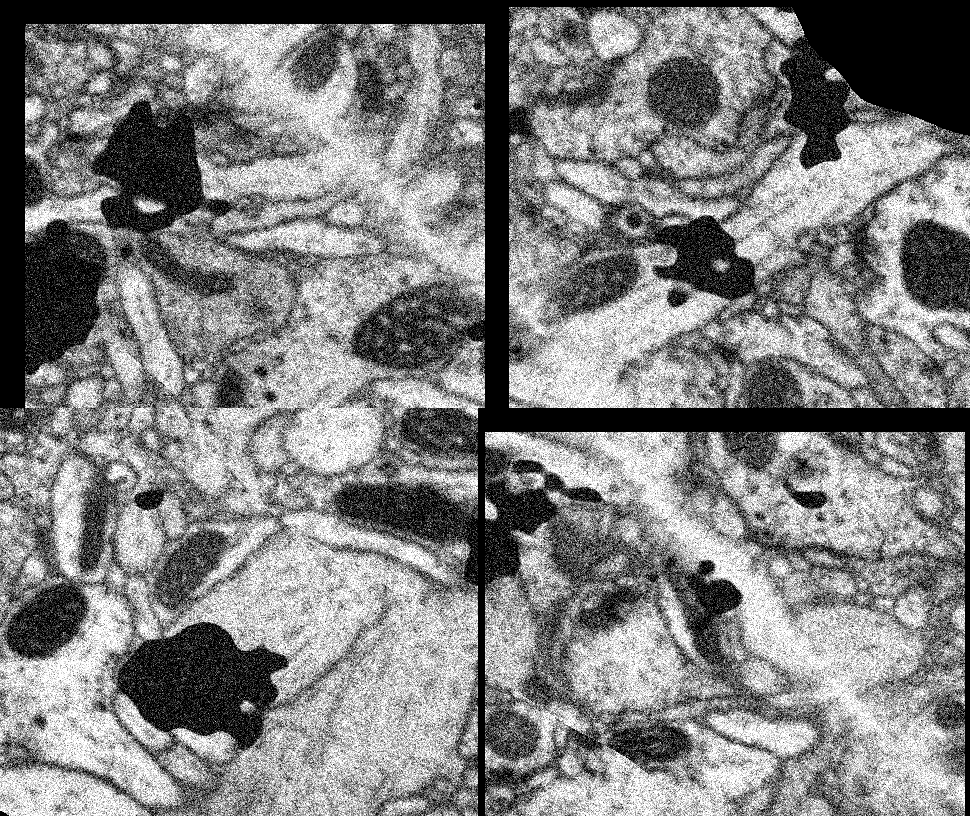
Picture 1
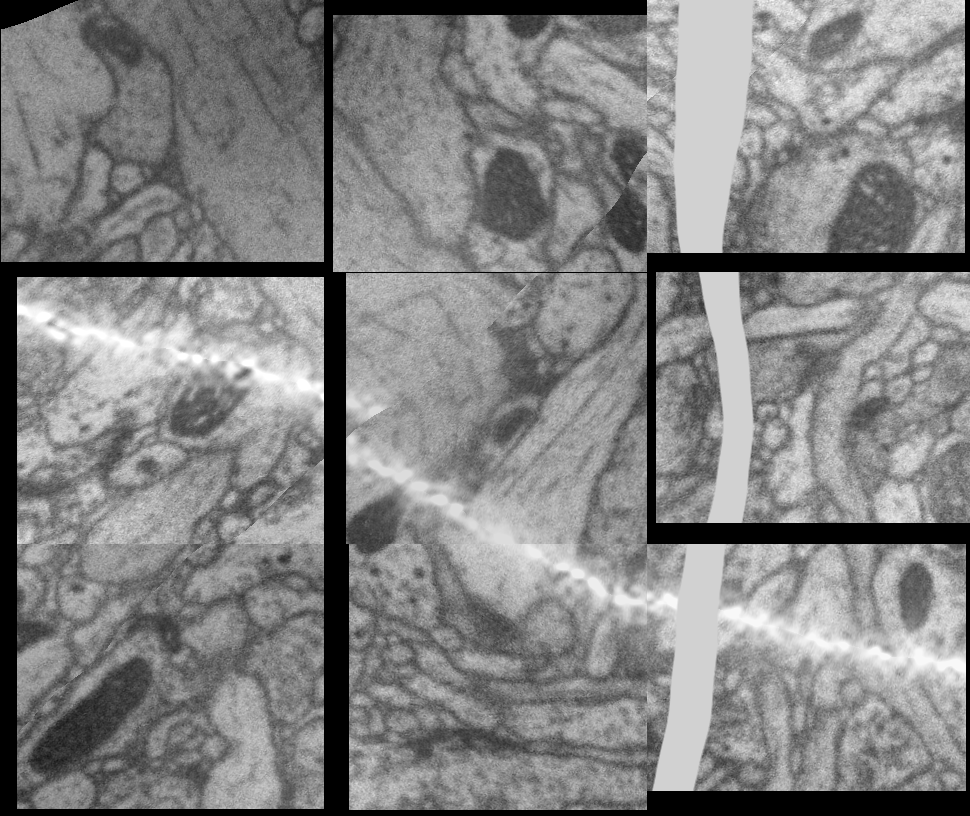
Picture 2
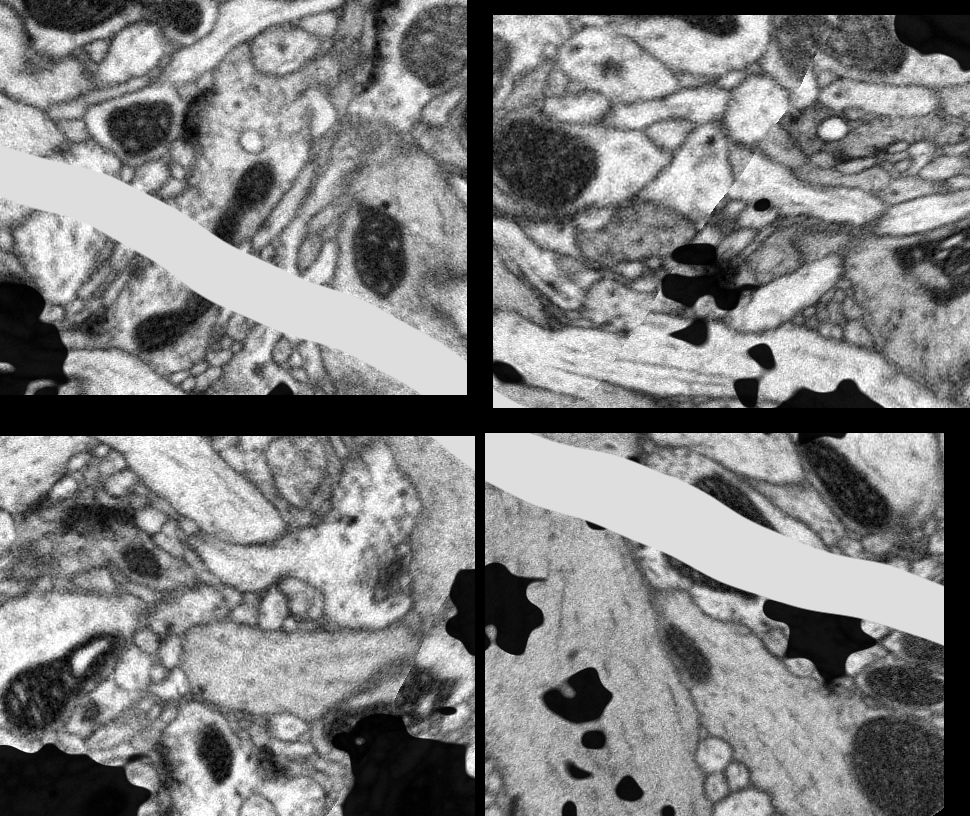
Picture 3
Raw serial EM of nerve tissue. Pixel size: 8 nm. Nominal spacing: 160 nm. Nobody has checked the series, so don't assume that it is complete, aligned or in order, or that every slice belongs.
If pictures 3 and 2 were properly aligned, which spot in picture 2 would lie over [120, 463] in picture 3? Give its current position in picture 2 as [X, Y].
[205, 737]

